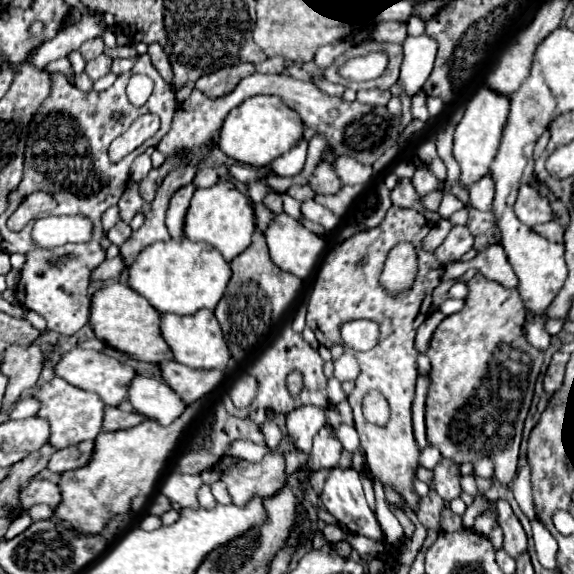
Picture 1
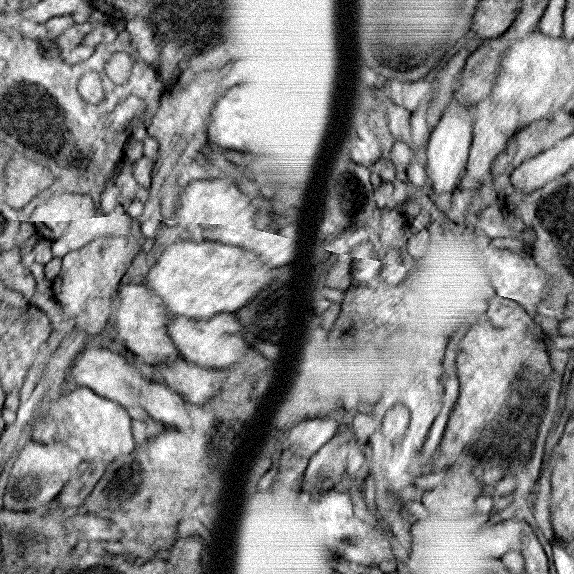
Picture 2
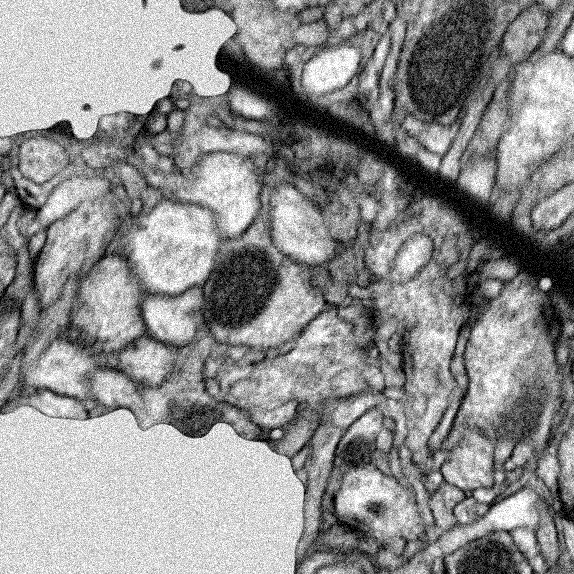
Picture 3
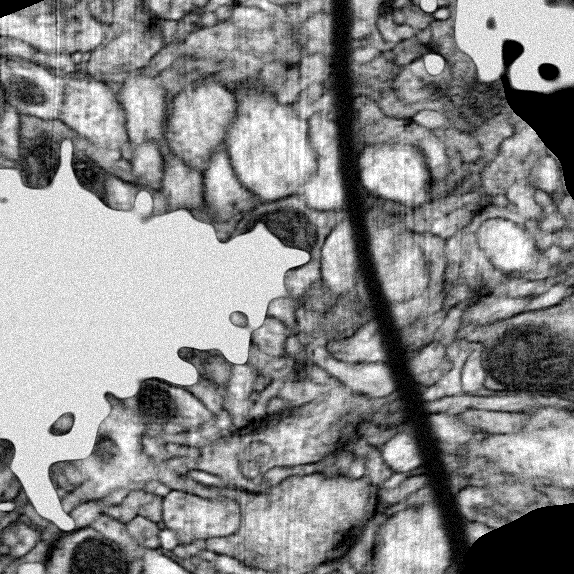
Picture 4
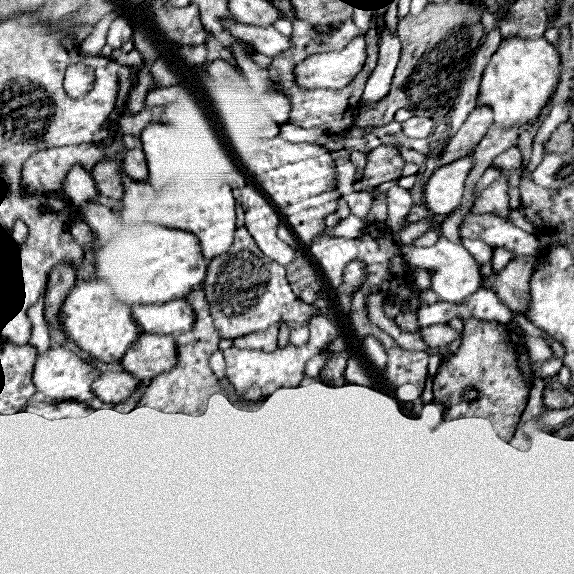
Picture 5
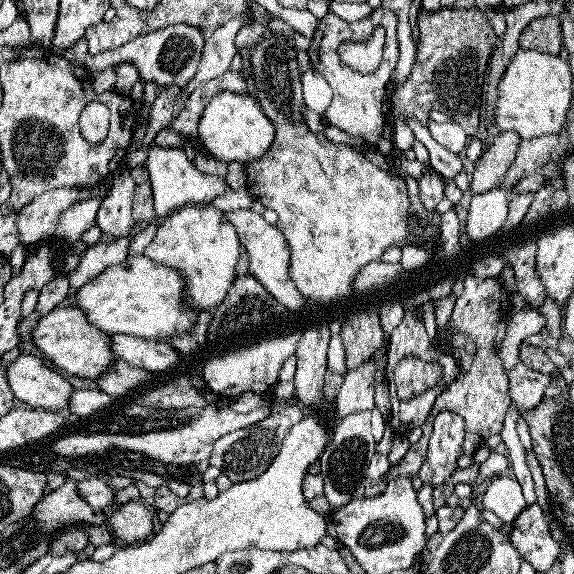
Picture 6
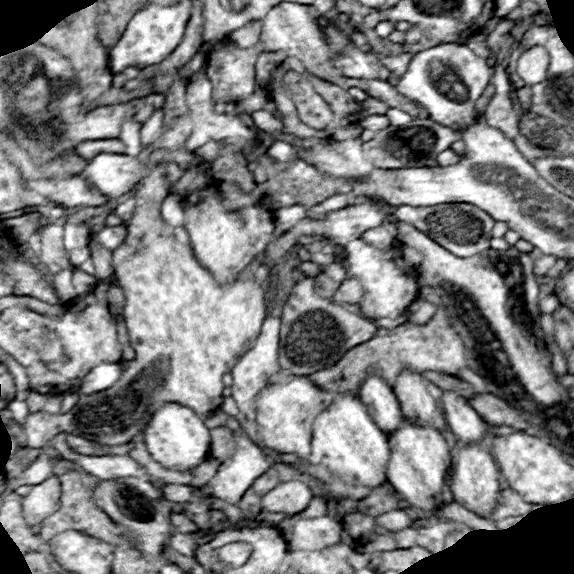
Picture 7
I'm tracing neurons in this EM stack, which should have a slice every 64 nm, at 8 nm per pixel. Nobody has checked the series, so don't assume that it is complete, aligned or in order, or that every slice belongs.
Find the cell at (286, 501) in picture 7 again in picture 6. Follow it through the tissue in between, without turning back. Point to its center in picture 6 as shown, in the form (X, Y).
(115, 212)

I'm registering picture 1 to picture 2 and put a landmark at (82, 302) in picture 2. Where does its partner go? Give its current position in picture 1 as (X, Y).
(50, 308)

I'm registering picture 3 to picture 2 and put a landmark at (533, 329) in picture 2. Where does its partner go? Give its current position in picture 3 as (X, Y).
(545, 313)

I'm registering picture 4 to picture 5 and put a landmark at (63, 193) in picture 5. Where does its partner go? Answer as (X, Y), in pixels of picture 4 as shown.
(303, 42)

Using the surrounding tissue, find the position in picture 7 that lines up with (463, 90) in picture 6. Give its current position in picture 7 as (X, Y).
(3, 240)

